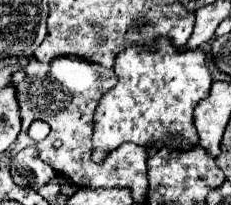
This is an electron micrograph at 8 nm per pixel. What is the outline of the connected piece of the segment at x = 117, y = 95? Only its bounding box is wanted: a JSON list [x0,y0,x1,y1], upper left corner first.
[93,39,211,161]

